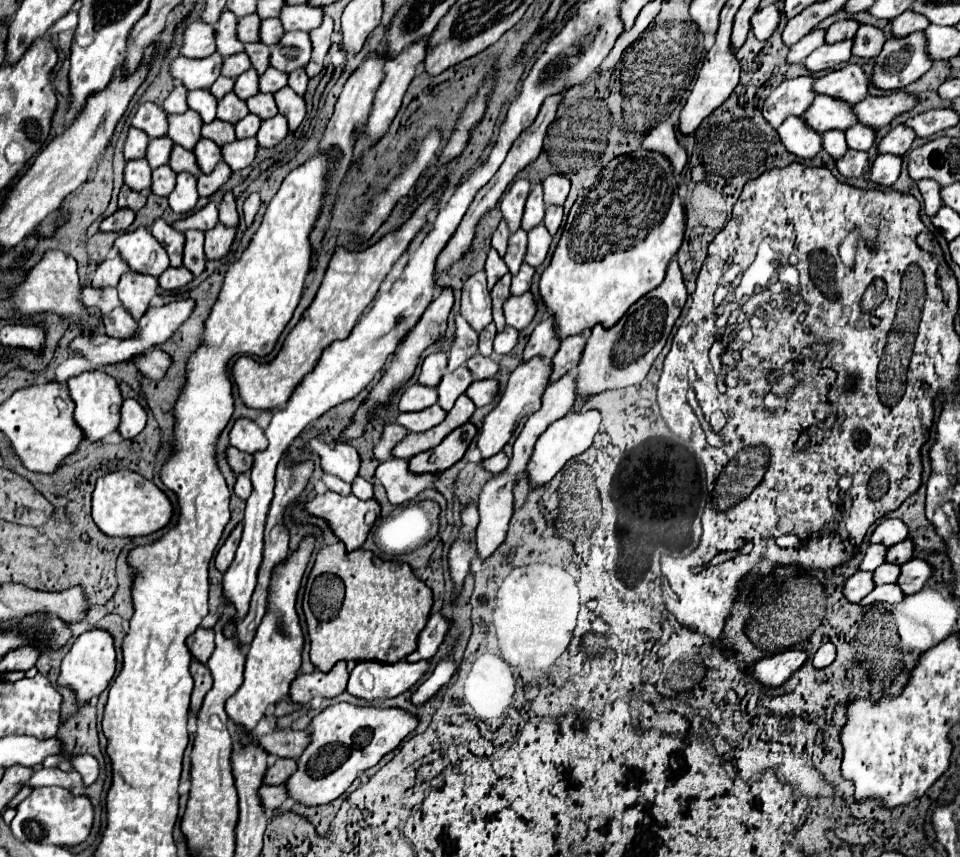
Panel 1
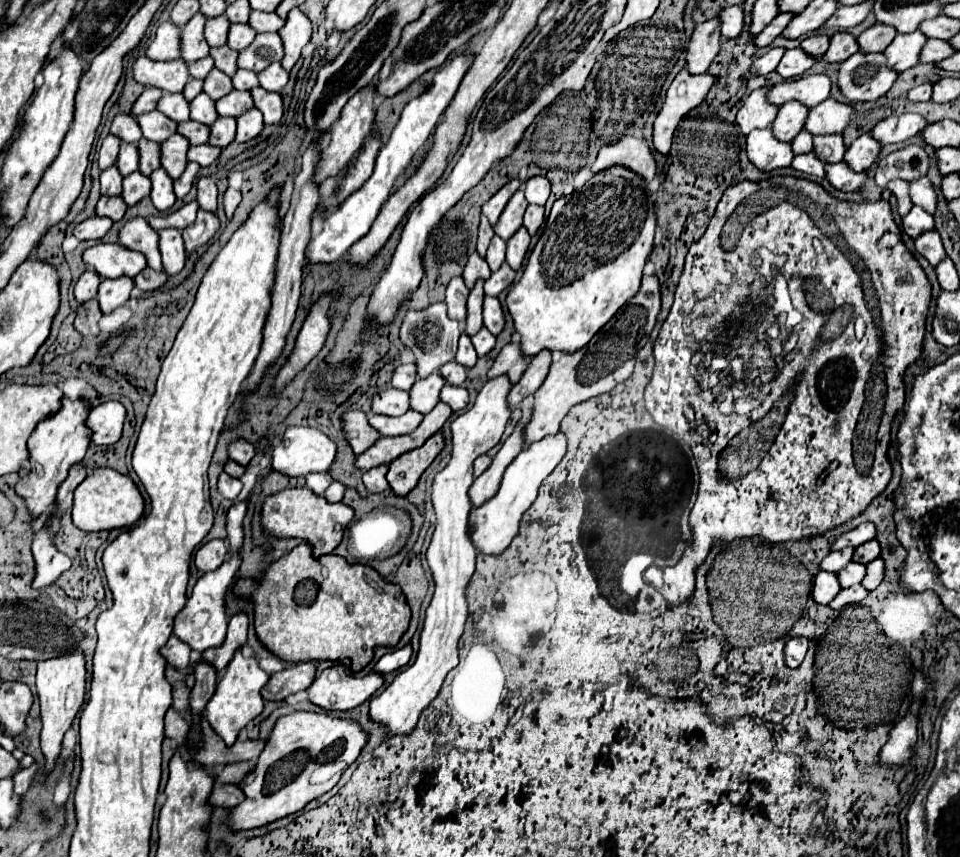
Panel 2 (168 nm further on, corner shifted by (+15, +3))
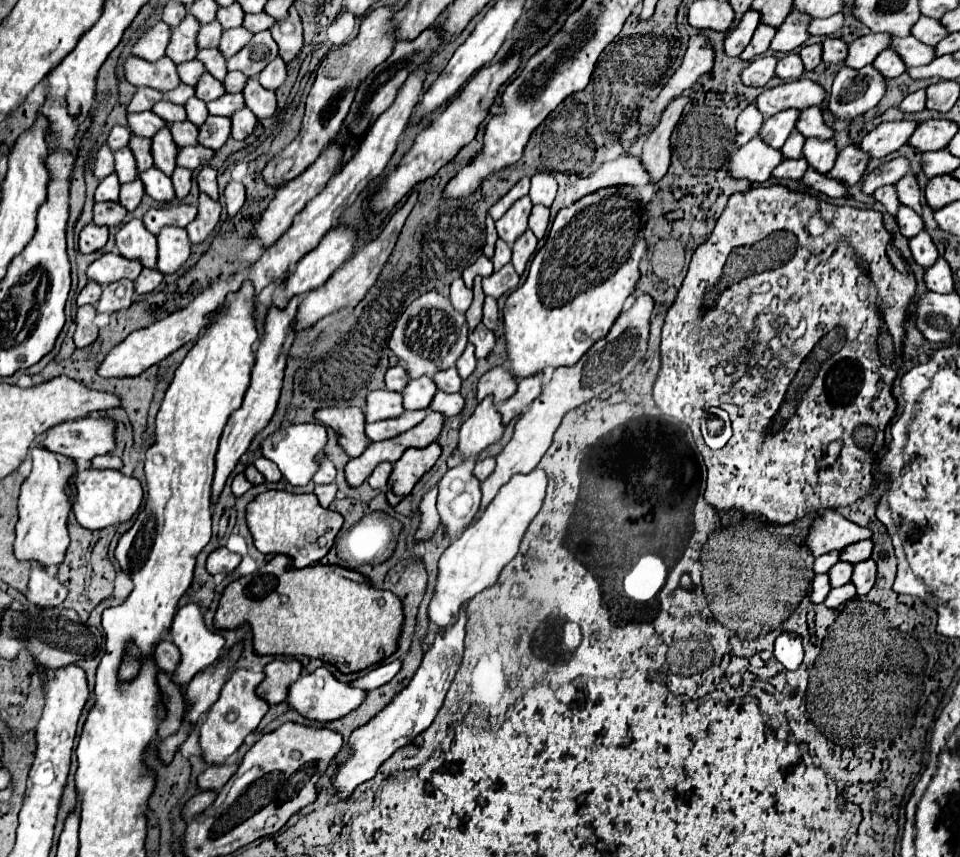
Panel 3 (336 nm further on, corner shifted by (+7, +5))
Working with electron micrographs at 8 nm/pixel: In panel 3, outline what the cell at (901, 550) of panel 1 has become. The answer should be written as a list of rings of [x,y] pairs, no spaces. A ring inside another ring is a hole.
[[[867,539],[867,541],[857,541],[849,547],[845,547],[841,551],[841,561],[847,561],[847,563],[861,563],[861,561],[867,561],[873,553],[873,541]]]

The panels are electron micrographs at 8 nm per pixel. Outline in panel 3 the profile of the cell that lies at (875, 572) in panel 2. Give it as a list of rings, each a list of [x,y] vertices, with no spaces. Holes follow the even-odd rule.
[[[867,559],[867,561],[861,561],[855,565],[851,581],[857,587],[857,593],[865,595],[875,585],[875,577],[877,577],[877,563],[873,559]]]

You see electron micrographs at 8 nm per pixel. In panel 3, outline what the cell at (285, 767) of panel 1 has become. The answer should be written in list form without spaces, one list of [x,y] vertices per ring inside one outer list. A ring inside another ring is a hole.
[[[209,765],[197,779],[199,789],[219,791],[237,771],[237,765]]]

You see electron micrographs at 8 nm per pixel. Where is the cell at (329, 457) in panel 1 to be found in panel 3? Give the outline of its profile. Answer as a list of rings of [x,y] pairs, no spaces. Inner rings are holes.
[[[299,423],[279,429],[261,443],[263,457],[277,463],[283,477],[291,485],[307,485],[313,479],[313,473],[319,467],[319,457],[323,455],[325,445],[327,445],[327,429],[321,423]]]

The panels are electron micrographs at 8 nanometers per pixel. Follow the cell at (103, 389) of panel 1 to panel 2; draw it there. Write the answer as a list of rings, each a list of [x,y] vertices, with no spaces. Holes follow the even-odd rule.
[[[63,399],[63,407],[53,417],[43,419],[31,433],[27,441],[29,473],[15,485],[15,493],[23,497],[27,513],[31,515],[31,523],[35,523],[39,517],[45,517],[45,525],[49,525],[49,521],[57,515],[57,489],[67,479],[71,465],[79,463],[89,447],[91,431],[85,425],[87,415],[89,405],[85,401]]]

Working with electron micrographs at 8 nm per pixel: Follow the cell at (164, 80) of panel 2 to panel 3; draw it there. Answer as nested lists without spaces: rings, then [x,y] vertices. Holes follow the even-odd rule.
[[[129,57],[125,61],[125,79],[137,87],[153,87],[163,93],[181,85],[177,65],[169,57],[163,57],[155,63],[149,63],[141,57]]]

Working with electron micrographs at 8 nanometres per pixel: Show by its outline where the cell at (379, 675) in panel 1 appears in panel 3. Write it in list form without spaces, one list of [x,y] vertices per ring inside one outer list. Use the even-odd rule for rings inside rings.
[[[319,667],[315,673],[307,673],[303,675],[297,683],[293,683],[293,687],[289,687],[289,699],[287,703],[297,709],[301,715],[309,717],[309,719],[317,719],[317,721],[333,721],[343,717],[345,713],[357,709],[367,697],[367,691],[353,687],[351,683],[339,681],[331,669],[327,667]]]

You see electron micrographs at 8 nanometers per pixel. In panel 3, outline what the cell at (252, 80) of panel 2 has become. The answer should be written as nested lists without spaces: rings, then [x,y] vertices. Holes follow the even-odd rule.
[[[231,71],[231,73],[225,77],[223,85],[225,85],[225,89],[227,89],[229,93],[239,93],[239,91],[243,91],[243,87],[245,87],[247,81],[249,81],[249,77],[245,77],[241,71]]]

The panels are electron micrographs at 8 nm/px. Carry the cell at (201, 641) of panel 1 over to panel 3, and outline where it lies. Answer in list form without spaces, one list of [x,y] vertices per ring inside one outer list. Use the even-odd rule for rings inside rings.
[[[161,641],[161,643],[157,645],[155,655],[157,655],[157,665],[159,665],[159,669],[161,669],[161,671],[167,671],[167,673],[173,673],[173,671],[177,669],[179,661],[181,661],[181,653],[179,653],[179,649],[175,647],[175,643],[171,643],[171,641]]]

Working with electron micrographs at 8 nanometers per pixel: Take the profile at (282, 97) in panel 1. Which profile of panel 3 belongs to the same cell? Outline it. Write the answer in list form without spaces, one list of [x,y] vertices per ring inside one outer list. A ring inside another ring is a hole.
[[[249,79],[249,83],[243,89],[245,103],[247,107],[259,117],[259,119],[269,119],[277,113],[277,97],[273,91],[267,91],[261,87],[257,79]]]

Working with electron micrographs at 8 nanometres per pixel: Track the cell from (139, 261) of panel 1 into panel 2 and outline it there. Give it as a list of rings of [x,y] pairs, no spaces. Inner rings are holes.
[[[99,243],[83,253],[83,263],[87,267],[93,265],[101,279],[117,279],[117,277],[135,277],[141,273],[147,263],[145,257],[137,251],[123,249],[117,243]]]

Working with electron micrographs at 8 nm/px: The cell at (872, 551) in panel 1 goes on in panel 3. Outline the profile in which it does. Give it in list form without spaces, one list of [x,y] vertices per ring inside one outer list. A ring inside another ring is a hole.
[[[831,551],[831,553],[825,553],[821,557],[815,559],[815,565],[813,565],[813,571],[815,573],[827,573],[835,563],[839,561],[839,551]]]

